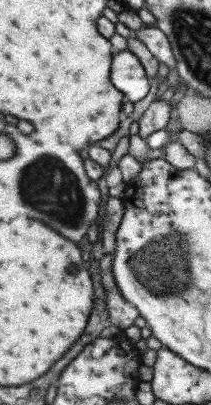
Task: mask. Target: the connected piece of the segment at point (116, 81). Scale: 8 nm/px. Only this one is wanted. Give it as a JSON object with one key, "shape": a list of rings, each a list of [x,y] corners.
{"shape":[[[130,51],[113,54],[110,80],[112,86],[133,103],[142,100],[151,89],[150,78],[140,59]]]}

